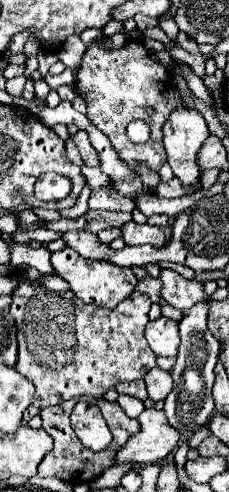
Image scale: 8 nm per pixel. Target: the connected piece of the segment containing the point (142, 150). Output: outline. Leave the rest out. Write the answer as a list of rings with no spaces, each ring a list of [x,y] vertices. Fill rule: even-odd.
[[[98,40],[90,42],[82,64],[76,72],[76,92],[84,98],[88,112],[86,116],[96,124],[112,142],[112,148],[118,152],[120,160],[124,160],[134,174],[140,174],[136,166],[144,164],[152,172],[158,172],[162,164],[166,164],[164,154],[164,122],[168,120],[168,114],[172,110],[178,110],[184,106],[180,96],[166,98],[164,92],[172,84],[168,68],[164,68],[160,62],[150,58],[150,50],[140,40],[128,40],[122,48],[106,50]],[[148,108],[152,108],[152,114],[148,114]],[[132,120],[144,120],[150,126],[150,140],[144,144],[136,144],[128,138],[126,126]]]

